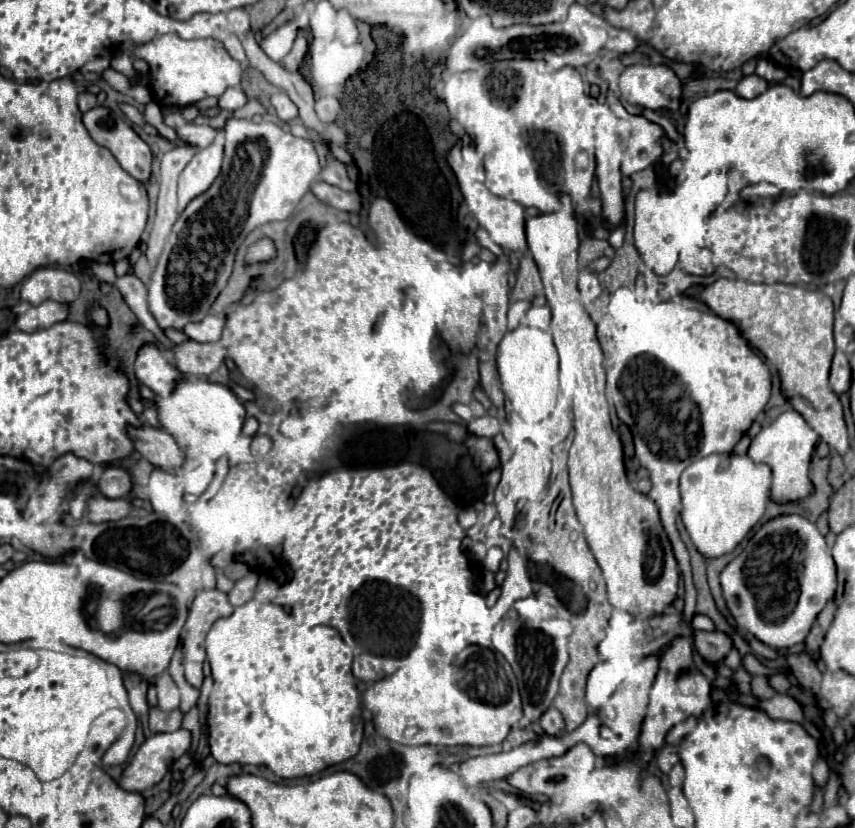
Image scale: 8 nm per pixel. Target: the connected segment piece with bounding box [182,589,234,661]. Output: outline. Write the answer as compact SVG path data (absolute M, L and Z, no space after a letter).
M212 589L202 591L192 603L190 615L186 619L186 625L182 629L182 641L184 641L184 653L188 661L204 661L204 637L214 625L218 617L226 617L234 611L234 607L228 603L226 593Z

